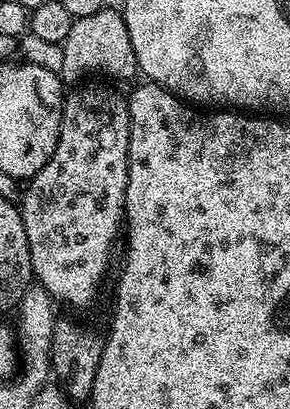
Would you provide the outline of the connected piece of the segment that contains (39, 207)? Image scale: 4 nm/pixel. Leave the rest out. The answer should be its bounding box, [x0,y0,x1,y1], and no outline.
[19,87,129,307]

